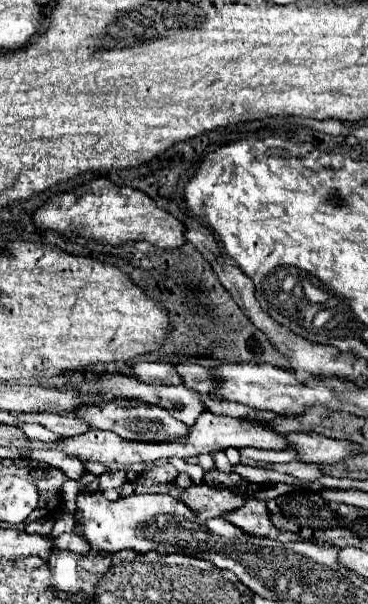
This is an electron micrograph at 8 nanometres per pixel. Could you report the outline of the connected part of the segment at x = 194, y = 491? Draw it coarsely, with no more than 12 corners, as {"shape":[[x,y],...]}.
{"shape":[[191,485],[179,497],[197,517],[221,517],[245,499],[229,489]]}

